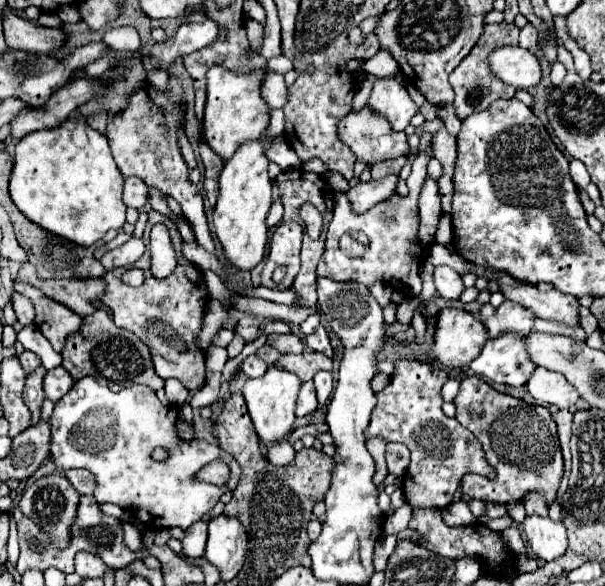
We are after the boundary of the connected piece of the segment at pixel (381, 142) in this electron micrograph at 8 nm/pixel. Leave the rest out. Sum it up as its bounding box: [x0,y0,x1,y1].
[338,107,410,165]

